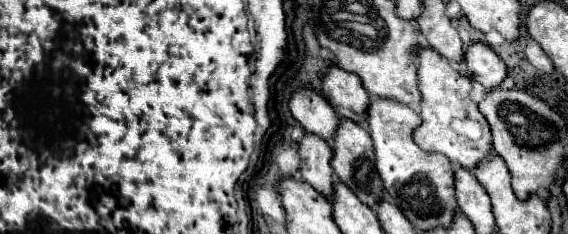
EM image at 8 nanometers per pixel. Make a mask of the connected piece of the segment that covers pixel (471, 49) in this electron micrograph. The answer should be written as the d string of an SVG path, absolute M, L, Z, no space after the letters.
M481 41L471 43L467 47L463 61L473 75L471 79L479 81L487 89L501 85L501 81L505 79L505 63L489 45L485 45Z

